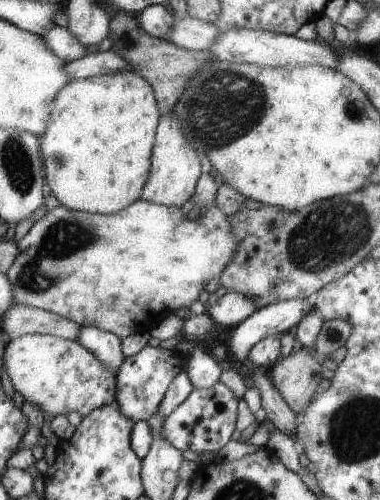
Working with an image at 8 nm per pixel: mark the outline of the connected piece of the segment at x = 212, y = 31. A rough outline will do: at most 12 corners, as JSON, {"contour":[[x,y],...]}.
{"contour":[[185,16],[175,20],[169,42],[189,51],[208,50],[219,27]]}

